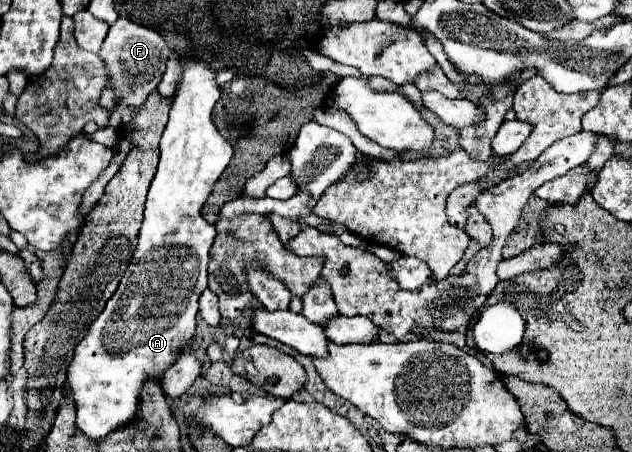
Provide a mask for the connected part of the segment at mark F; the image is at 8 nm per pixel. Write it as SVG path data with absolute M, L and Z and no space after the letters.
M117 19L109 33L107 39L99 51L99 57L107 63L113 83L111 87L117 91L117 95L123 99L123 103L117 107L115 113L111 113L109 127L121 129L131 121L131 113L143 105L147 95L157 89L161 75L165 71L165 63L171 57L171 49L167 47L165 39L161 35L153 35L149 27L139 27L137 23L129 19Z

